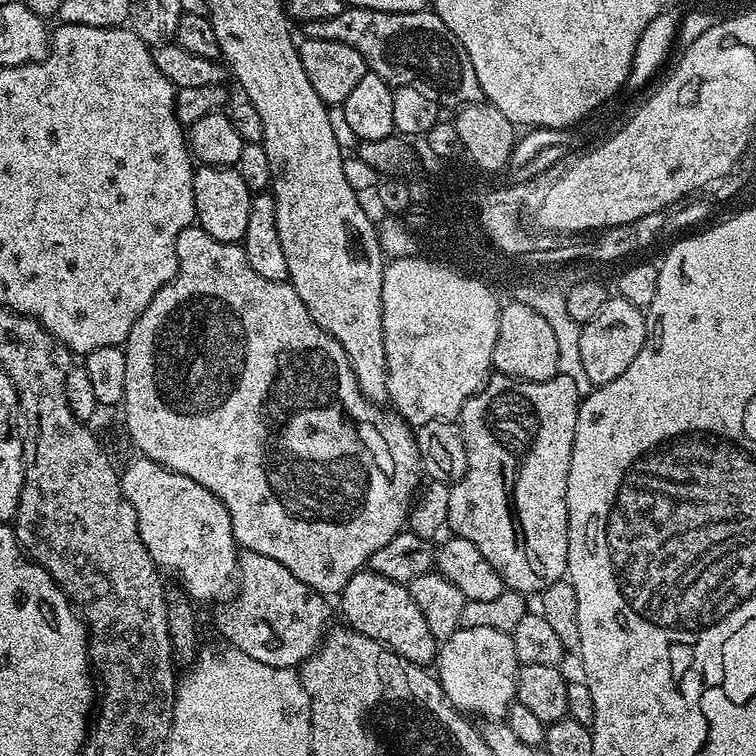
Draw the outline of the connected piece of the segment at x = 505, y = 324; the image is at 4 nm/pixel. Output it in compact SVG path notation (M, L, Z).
M519 302L505 303L498 318L498 338L494 342L492 355L493 369L499 375L509 376L515 380L526 382L546 382L554 378L560 371L558 366L558 337L550 322L538 314L538 310L530 310L530 306Z

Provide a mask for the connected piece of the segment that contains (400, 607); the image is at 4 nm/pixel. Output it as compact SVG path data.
M371 570L355 572L346 582L346 586L338 594L340 612L344 615L343 623L361 632L364 636L374 638L379 644L393 648L402 658L421 666L428 666L438 655L438 642L434 634L430 634L430 626L426 626L426 618L422 618L422 610L410 598L407 584L399 584L390 578L382 578L382 574Z

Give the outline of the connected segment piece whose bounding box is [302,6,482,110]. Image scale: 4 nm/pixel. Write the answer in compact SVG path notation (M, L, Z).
M345 7L338 18L326 18L322 22L303 25L305 37L314 40L337 40L346 46L354 46L368 63L368 71L378 74L393 89L414 86L431 98L441 109L459 110L465 104L481 99L478 74L470 62L470 54L454 38L450 26L438 18L435 10L419 12L379 12L373 8Z

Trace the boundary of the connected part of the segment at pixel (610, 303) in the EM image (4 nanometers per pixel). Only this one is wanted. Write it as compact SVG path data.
M610 298L594 318L580 329L578 354L582 354L582 366L590 377L593 386L606 382L614 382L618 374L626 371L626 366L638 358L638 350L642 350L644 341L649 339L650 325L645 313L639 308L630 306L630 302L619 298Z

